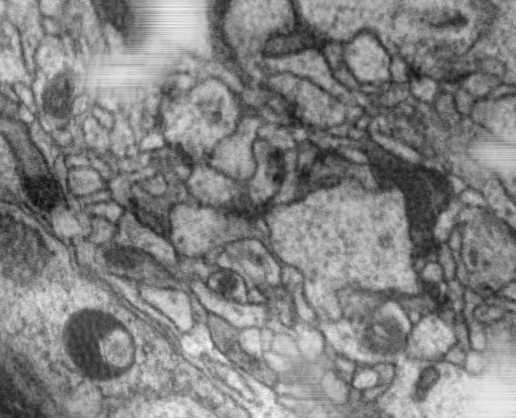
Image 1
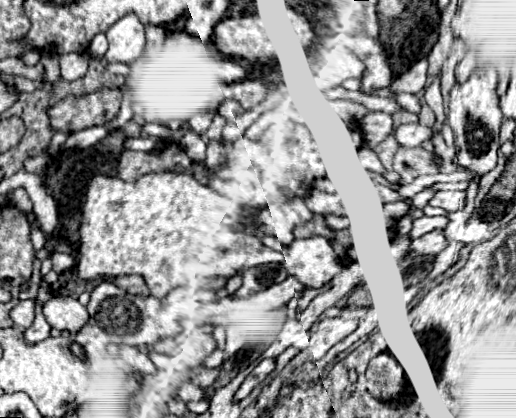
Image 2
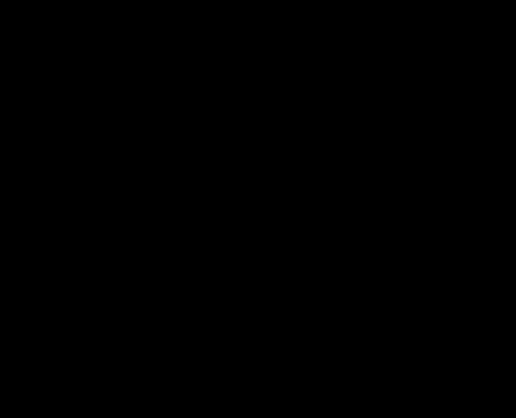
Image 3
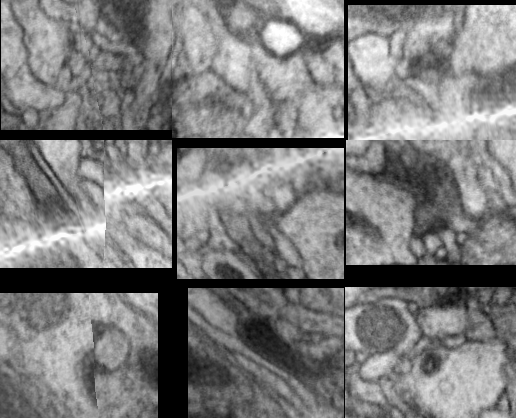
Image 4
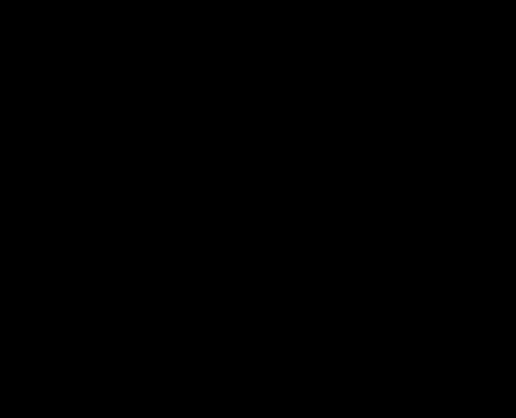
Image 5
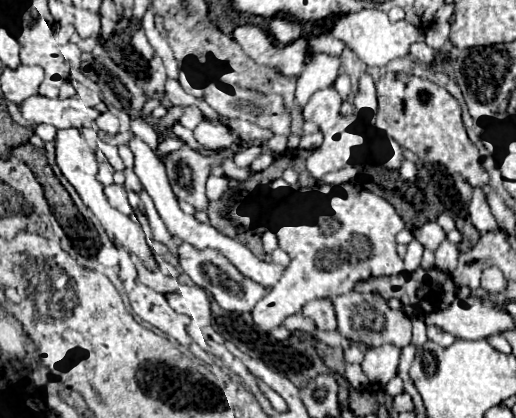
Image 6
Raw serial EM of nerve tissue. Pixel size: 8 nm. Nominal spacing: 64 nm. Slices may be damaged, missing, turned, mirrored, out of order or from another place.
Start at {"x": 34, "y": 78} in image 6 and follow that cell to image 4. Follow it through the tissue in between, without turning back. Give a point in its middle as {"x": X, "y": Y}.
{"x": 11, "y": 53}

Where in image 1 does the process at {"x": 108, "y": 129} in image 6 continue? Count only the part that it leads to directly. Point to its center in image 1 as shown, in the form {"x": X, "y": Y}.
{"x": 109, "y": 100}

